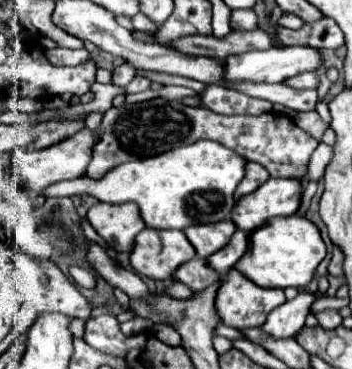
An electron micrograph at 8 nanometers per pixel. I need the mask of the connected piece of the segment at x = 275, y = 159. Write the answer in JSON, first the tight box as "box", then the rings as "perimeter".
{"box":[87,97,319,179],"perimeter":[[[157,97],[135,105],[111,107],[103,113],[103,135],[93,149],[93,159],[87,167],[87,175],[91,179],[101,179],[109,169],[121,163],[153,157],[175,147],[191,145],[199,139],[219,141],[221,145],[243,155],[247,161],[263,165],[271,177],[297,179],[301,179],[307,173],[311,153],[319,145],[317,139],[313,139],[309,133],[297,127],[291,117],[285,115],[219,115],[205,107],[187,107],[181,101]]]}

